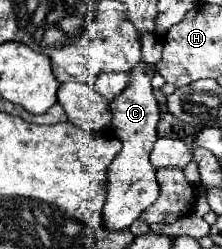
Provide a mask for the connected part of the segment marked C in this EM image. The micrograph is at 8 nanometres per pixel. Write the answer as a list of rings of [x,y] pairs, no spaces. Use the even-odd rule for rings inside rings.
[[[139,63],[131,71],[131,83],[129,87],[111,101],[111,129],[117,135],[117,139],[123,143],[123,149],[109,165],[109,187],[107,187],[107,199],[103,205],[103,225],[107,231],[123,231],[131,227],[133,221],[139,219],[139,215],[155,203],[159,197],[159,183],[155,179],[157,169],[149,163],[149,153],[153,147],[153,141],[157,139],[157,121],[159,121],[159,105],[153,97],[151,87],[151,75],[153,69]]]

